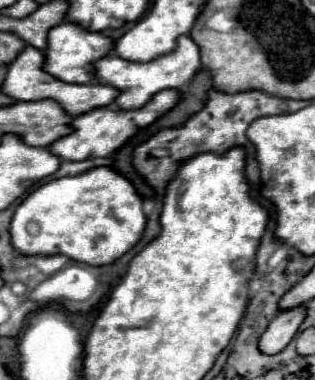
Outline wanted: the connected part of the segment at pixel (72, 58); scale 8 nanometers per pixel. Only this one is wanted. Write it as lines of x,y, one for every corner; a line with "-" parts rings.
62,22
62,24
54,26
54,30
50,30
50,34
48,34
48,48
44,52
46,60
42,64
42,70
46,70
50,76
54,76
62,82
90,84
94,80
94,70
92,70
94,62
104,58
112,50
114,50
114,42
108,36
104,36
102,32
90,32
78,24

